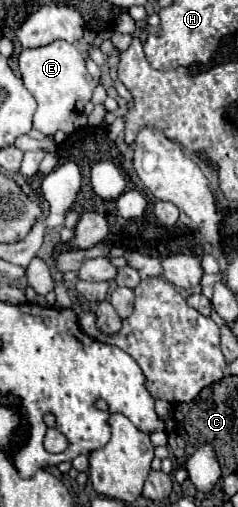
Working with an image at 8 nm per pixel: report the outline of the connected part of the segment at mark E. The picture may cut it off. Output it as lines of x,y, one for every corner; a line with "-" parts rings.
55,40
41,48
29,48
19,54
19,70
25,88
37,102
33,128
45,136
53,136
57,130
73,132
75,118
83,112
95,90
95,80
87,72
85,58
75,44

